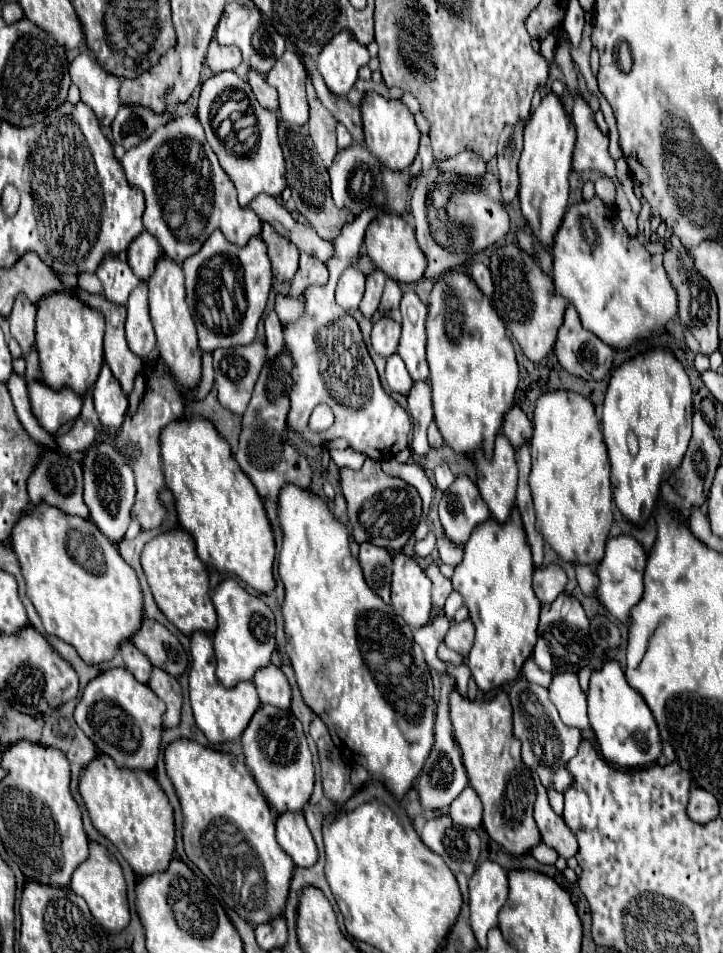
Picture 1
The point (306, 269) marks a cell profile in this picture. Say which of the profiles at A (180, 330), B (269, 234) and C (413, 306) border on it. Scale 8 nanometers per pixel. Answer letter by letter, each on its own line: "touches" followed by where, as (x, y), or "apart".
A: apart
B: touches (297, 267)
C: apart

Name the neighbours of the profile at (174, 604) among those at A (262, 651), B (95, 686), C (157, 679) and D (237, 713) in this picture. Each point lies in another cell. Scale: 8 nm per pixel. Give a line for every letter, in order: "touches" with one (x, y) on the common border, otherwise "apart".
A: touches (215, 612)
B: apart
C: apart
D: touches (200, 631)

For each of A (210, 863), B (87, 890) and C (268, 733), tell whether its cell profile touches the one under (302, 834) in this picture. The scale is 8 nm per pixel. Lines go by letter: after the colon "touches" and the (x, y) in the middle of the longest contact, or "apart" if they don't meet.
A: touches (279, 844)
B: apart
C: touches (289, 811)

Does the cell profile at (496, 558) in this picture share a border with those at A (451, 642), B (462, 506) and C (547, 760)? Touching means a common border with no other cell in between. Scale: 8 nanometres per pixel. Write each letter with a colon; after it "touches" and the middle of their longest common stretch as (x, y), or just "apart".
A: touches (474, 635)
B: touches (475, 527)
C: touches (514, 680)

